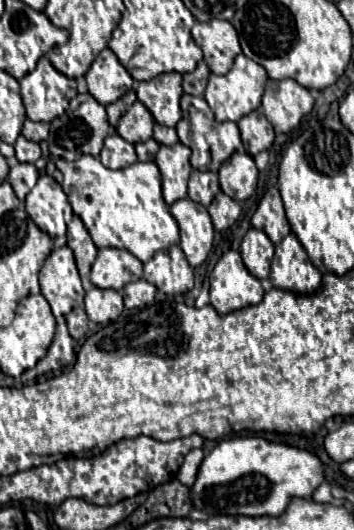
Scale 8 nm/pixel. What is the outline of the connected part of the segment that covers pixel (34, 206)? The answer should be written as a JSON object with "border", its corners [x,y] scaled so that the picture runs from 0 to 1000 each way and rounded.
{"border":[[[116,330],[105,349],[82,360],[71,394],[99,425],[147,449],[184,445],[189,423],[209,408],[172,349],[138,330]]]}

